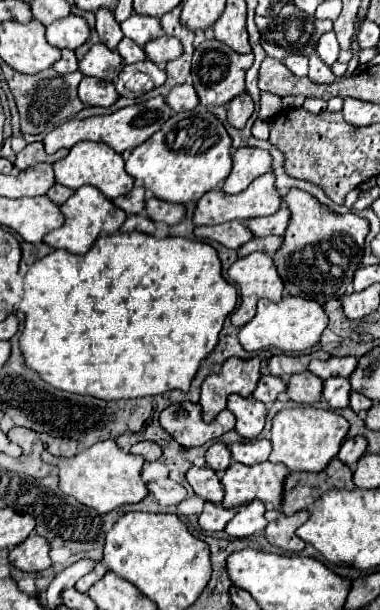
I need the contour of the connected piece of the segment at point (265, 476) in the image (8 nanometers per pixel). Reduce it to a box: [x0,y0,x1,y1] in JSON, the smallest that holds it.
[221,462,289,508]

